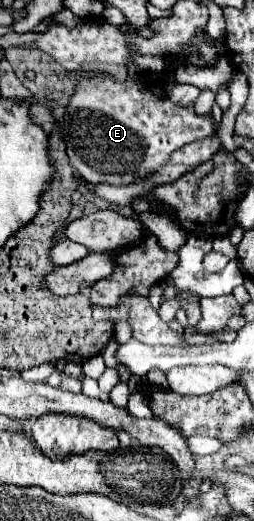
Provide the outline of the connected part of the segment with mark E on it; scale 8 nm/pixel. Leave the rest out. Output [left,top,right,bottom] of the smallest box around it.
[61,71,215,185]

